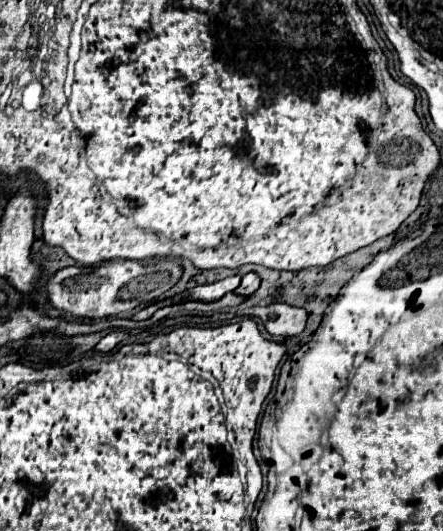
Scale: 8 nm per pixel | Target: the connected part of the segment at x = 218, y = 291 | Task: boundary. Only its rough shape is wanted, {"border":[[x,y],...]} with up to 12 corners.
{"border":[[227,277],[215,281],[215,301],[225,293],[235,291],[241,277]]}

